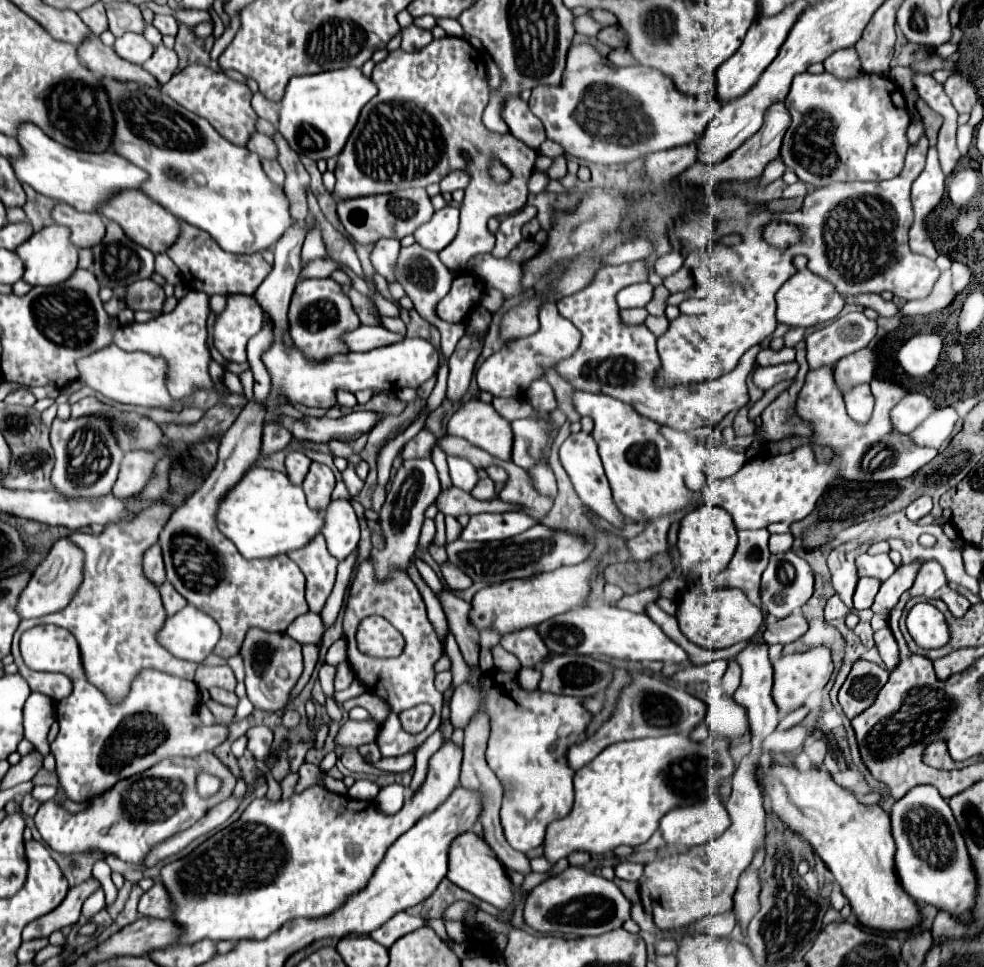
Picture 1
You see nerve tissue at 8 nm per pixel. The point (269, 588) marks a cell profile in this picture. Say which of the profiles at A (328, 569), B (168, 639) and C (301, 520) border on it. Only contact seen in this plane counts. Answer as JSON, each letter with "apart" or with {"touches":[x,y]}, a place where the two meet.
{"A":{"touches":[305,580]},"B":{"touches":[212,618]},"C":{"touches":[227,536]}}

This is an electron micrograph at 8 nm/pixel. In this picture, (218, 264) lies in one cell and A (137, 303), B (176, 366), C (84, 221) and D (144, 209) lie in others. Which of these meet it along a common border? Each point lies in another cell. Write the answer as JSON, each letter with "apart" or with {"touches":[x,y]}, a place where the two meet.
{"A":"apart","B":{"touches":[199,290]},"C":"apart","D":{"touches":[176,239]}}

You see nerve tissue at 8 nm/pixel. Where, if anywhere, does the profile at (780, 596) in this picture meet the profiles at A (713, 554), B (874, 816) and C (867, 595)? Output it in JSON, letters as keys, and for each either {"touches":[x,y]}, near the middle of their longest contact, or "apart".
{"A":"apart","B":"apart","C":"apart"}

